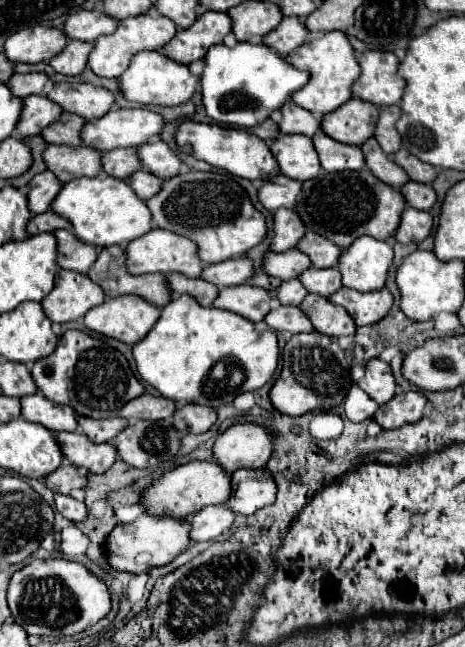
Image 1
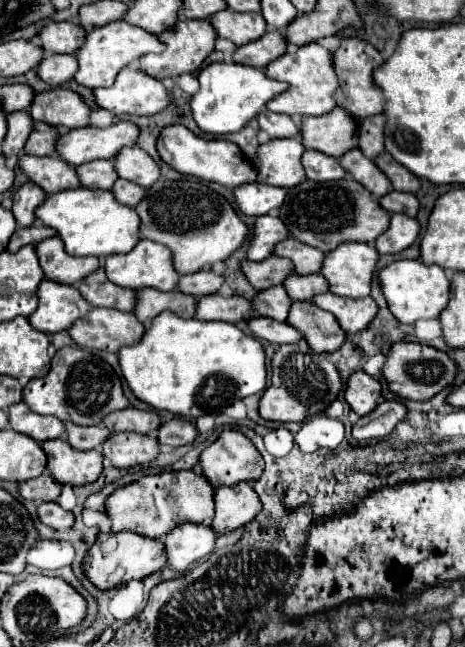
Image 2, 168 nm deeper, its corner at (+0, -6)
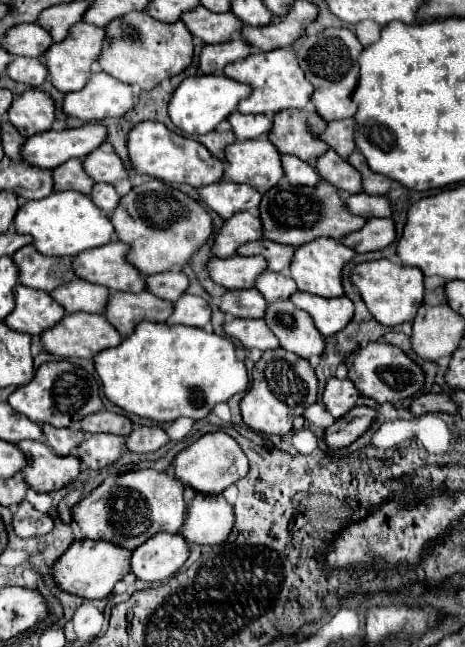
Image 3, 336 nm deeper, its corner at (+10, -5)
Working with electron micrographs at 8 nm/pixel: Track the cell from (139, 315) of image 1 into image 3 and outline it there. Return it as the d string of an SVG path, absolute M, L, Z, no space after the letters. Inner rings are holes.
M72 313L42 335L44 351L70 357L94 357L96 353L120 345L122 337L108 325L104 315Z

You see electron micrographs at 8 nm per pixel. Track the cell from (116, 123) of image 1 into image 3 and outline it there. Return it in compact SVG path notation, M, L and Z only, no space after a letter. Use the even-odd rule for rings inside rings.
M88 123L78 129L46 131L32 135L24 143L24 161L40 169L56 169L64 161L78 157L84 159L88 153L98 149L108 137L108 131L100 123Z

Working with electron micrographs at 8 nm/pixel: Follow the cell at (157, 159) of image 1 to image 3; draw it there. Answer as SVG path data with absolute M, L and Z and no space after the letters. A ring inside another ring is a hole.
M96 149L84 159L84 171L102 183L116 183L128 179L128 171L122 159L110 149Z

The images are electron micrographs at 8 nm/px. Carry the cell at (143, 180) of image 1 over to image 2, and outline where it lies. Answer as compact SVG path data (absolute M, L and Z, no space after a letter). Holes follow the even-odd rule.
M116 180L114 186L110 188L110 192L114 194L116 202L128 206L128 208L134 208L140 200L142 200L142 194L144 194L144 188L140 188L138 184L134 182L126 182L126 180Z

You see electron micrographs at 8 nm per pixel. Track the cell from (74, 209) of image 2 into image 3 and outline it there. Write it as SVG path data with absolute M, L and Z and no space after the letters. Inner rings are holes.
M54 191L44 199L22 203L14 217L14 227L18 233L32 235L34 245L40 253L56 255L56 257L64 257L64 255L76 257L86 249L94 249L110 243L114 235L114 227L110 219L100 209L96 209L94 201L88 195L76 191Z

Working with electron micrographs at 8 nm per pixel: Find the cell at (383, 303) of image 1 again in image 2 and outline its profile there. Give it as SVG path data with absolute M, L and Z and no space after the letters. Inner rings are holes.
M326 292L326 294L314 296L314 304L322 310L332 312L340 328L348 334L364 330L378 312L378 306L372 300L372 296L352 300L352 298L342 298L342 296Z

